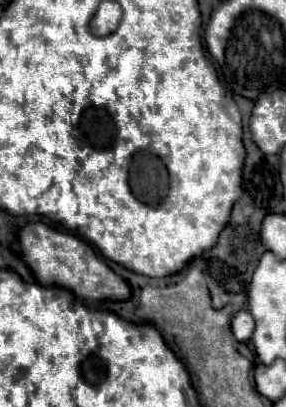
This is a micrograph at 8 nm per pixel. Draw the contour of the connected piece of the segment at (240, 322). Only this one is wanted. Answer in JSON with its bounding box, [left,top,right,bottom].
[231,310,255,342]

